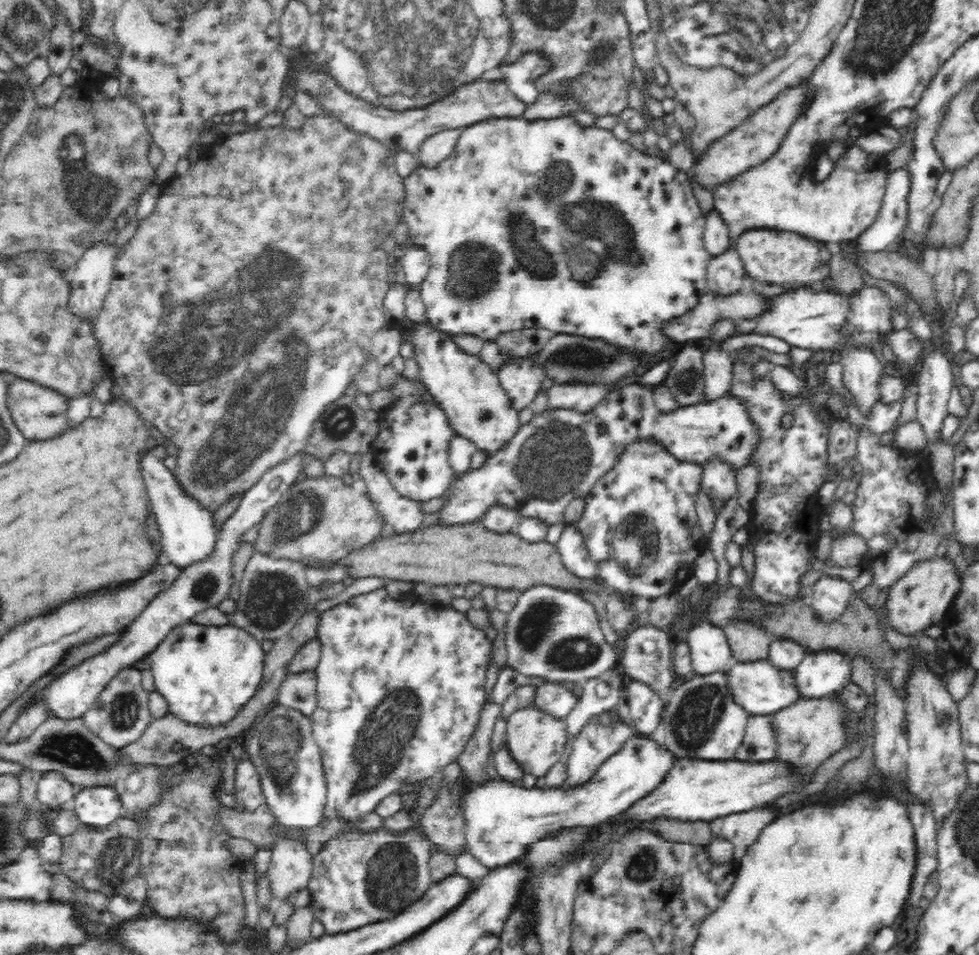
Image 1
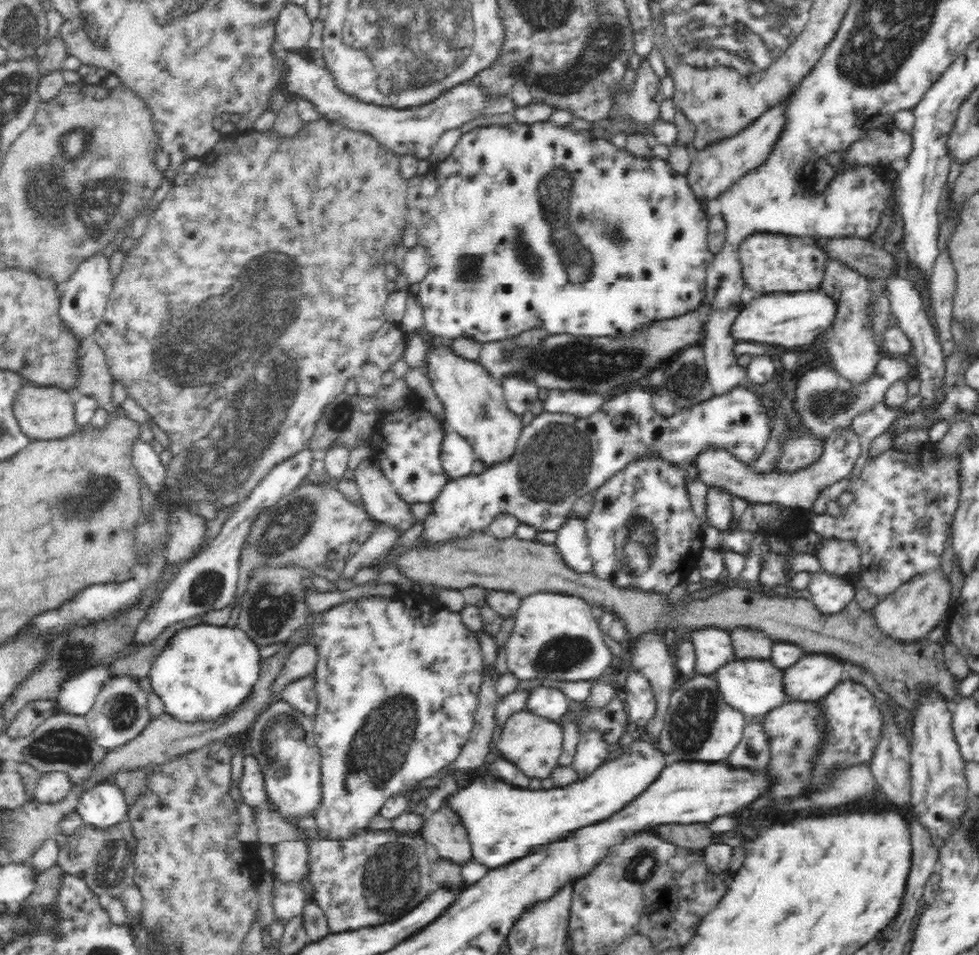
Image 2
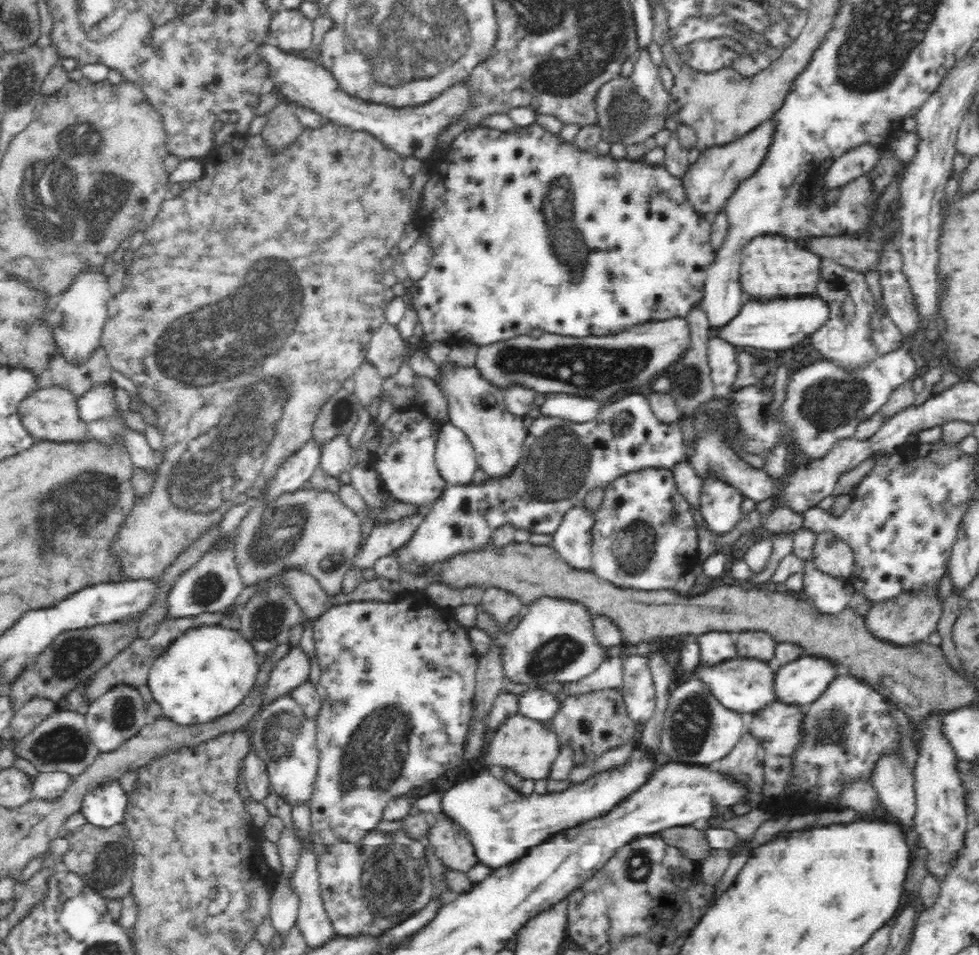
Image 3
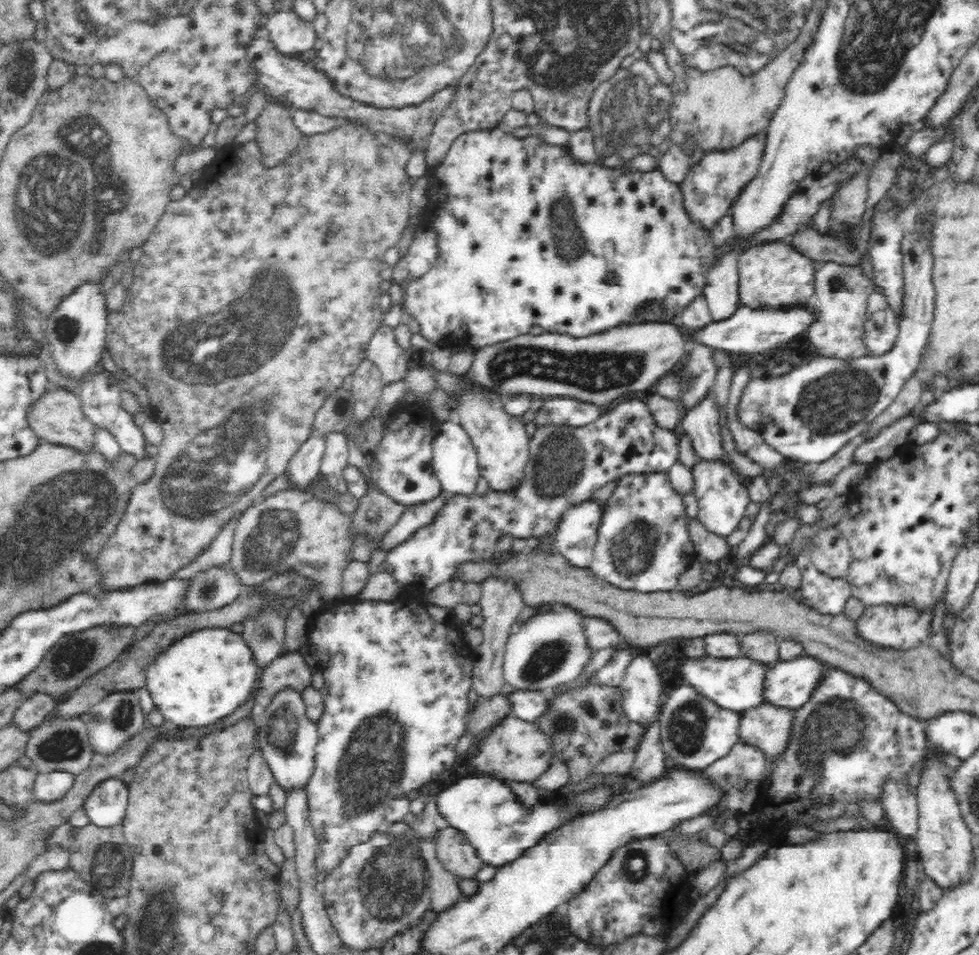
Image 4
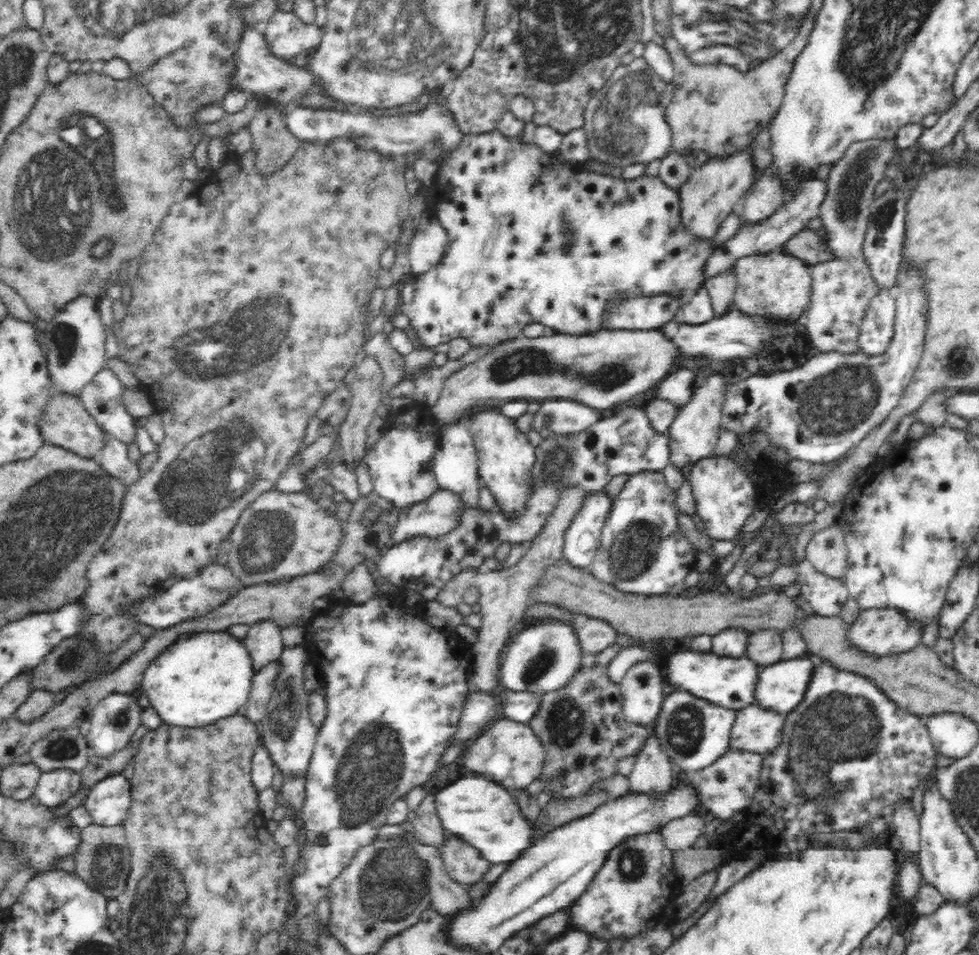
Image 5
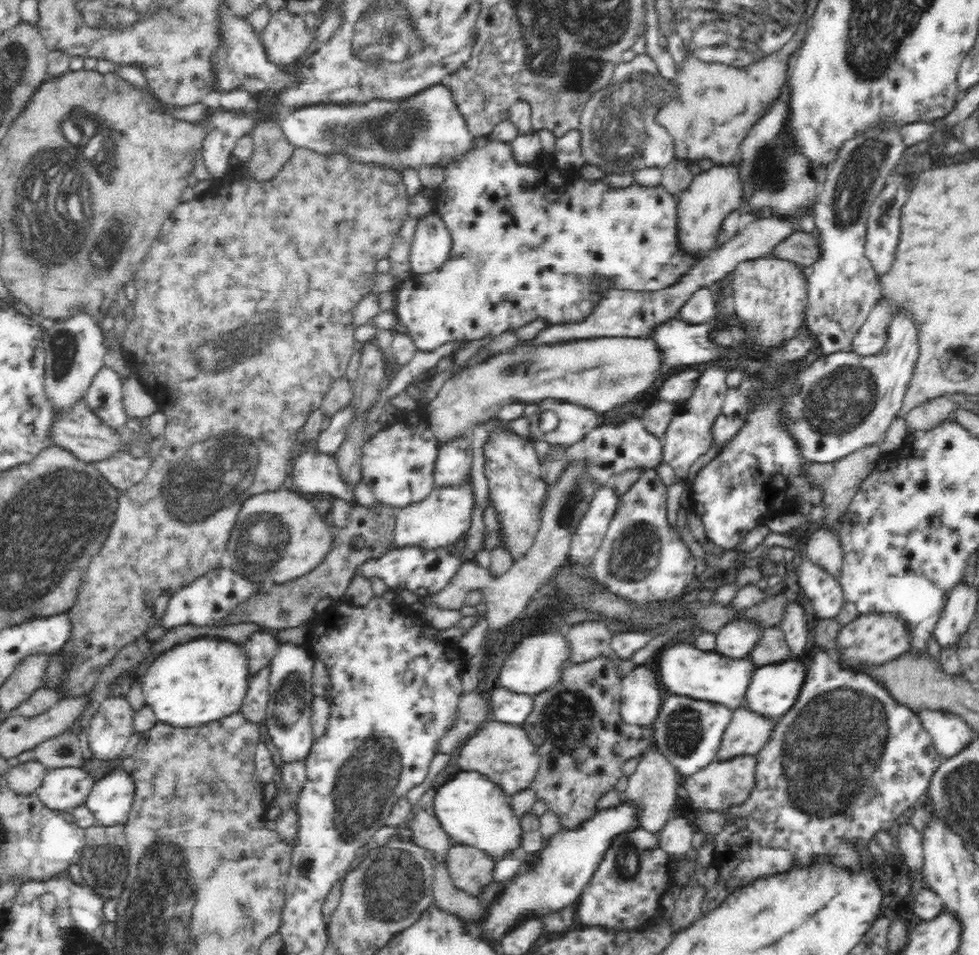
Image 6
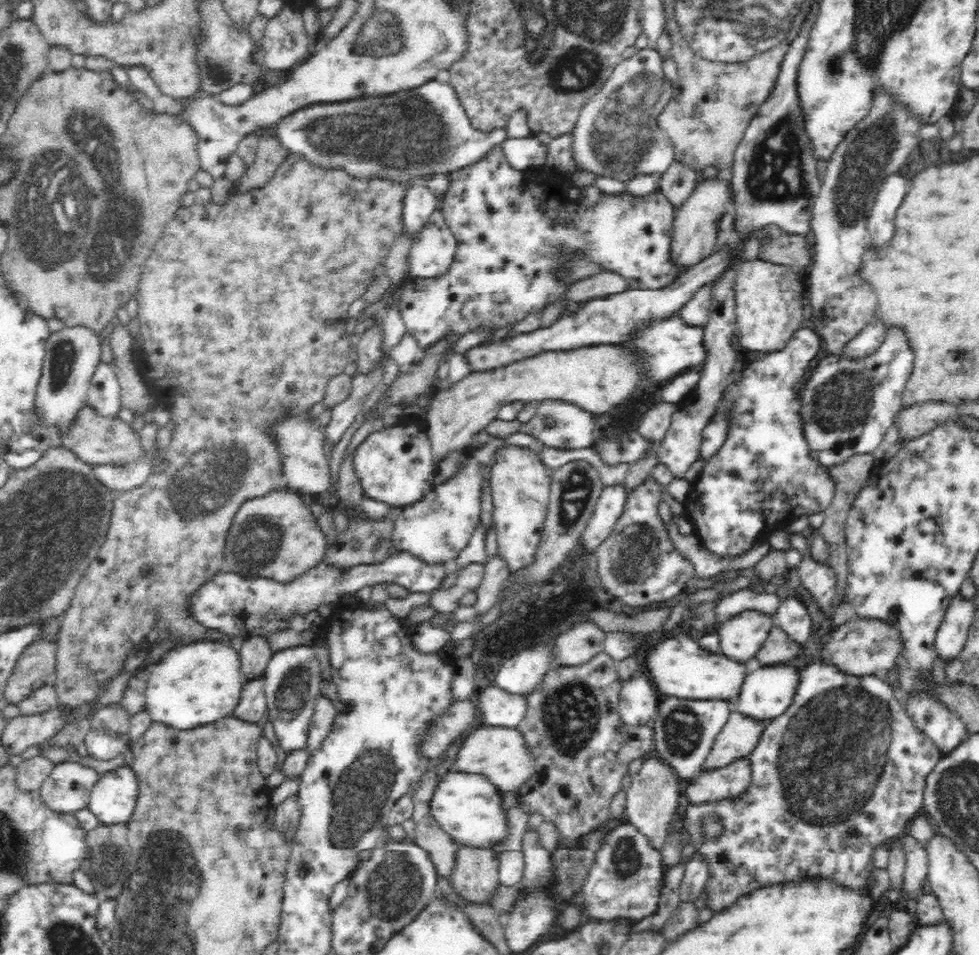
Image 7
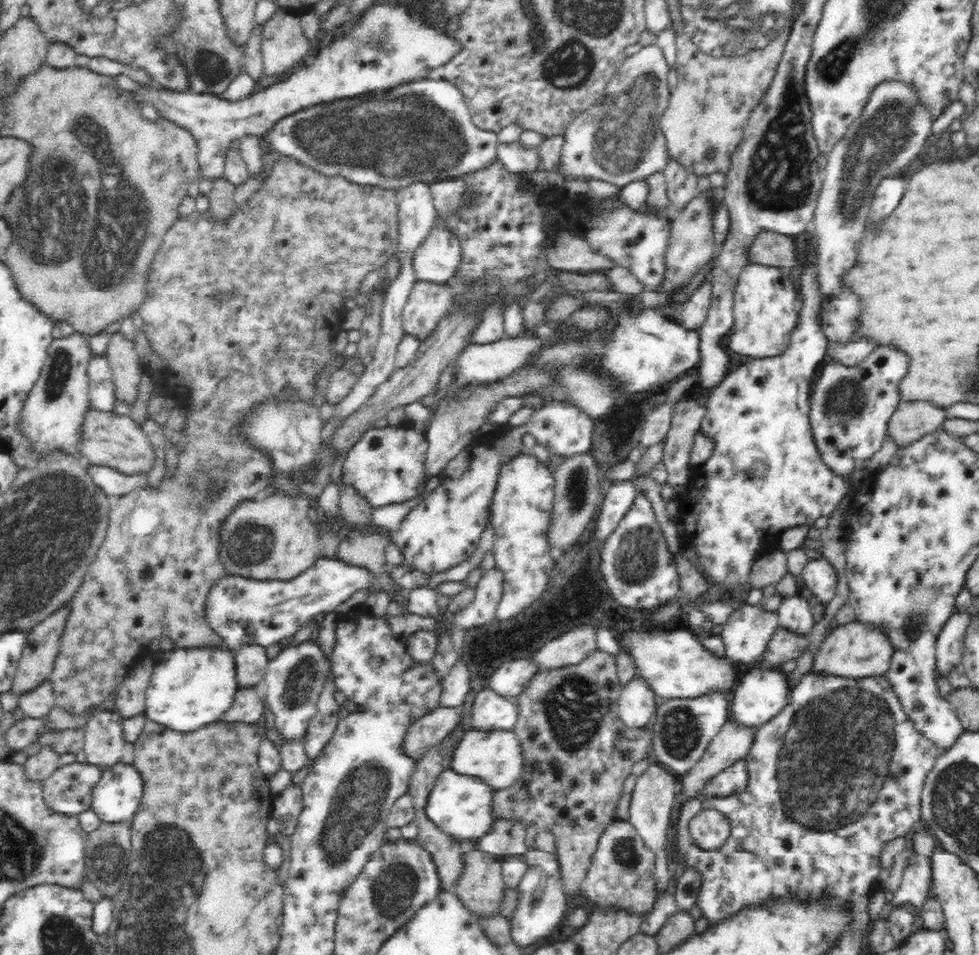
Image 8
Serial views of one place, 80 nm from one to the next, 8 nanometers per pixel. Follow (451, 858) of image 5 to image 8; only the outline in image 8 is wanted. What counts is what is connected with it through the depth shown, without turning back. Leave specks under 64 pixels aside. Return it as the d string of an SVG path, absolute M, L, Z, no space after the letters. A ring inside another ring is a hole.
M465 851L464 874L453 892L480 920L500 915L506 890L501 874L502 861L485 852Z

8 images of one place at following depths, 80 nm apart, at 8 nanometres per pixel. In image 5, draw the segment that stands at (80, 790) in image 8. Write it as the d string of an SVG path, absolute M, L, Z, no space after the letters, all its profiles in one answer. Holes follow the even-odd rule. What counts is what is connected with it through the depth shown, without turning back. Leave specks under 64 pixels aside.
M57 768L56 770L43 771L35 788L34 796L43 806L56 810L72 800L82 786L82 775L70 768Z

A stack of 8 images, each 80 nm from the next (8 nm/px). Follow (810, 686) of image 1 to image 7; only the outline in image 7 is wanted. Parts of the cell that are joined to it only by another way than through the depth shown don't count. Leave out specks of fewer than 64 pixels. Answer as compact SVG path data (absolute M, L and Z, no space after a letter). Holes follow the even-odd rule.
M790 664L782 666L766 666L758 670L750 670L741 682L739 693L732 709L739 712L744 718L756 722L767 722L780 716L792 702L797 685L799 671Z

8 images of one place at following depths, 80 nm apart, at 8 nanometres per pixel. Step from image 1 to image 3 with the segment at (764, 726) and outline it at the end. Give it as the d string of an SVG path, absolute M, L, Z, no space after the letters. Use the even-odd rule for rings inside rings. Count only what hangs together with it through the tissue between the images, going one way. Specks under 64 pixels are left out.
M747 732L722 760L712 764L714 771L745 790L739 803L748 804L753 809L763 801L764 767L764 747Z

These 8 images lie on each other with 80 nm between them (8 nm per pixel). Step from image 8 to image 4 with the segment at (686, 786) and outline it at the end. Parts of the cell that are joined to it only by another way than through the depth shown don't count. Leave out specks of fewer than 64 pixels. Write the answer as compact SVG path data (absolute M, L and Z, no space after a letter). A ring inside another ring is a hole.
M763 702L741 714L737 740L761 750L767 762L772 762L784 752L788 744L792 717L790 709Z

